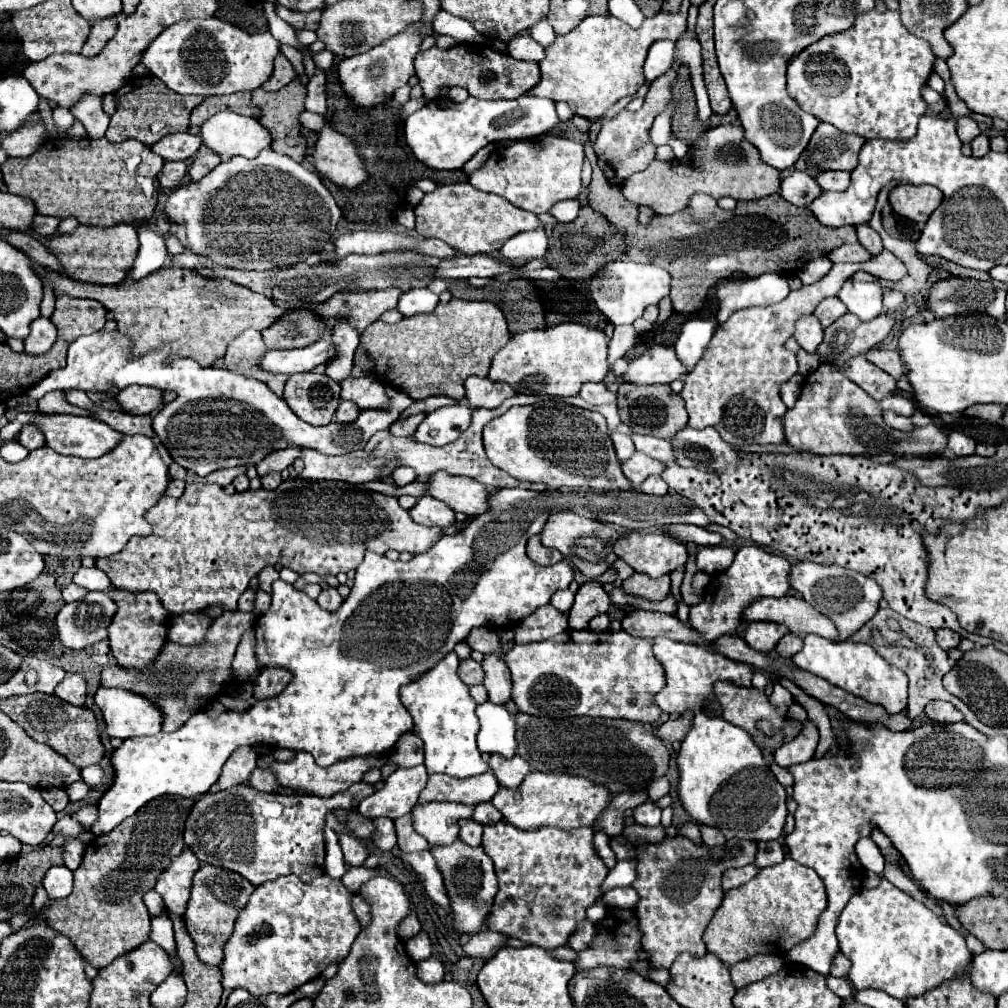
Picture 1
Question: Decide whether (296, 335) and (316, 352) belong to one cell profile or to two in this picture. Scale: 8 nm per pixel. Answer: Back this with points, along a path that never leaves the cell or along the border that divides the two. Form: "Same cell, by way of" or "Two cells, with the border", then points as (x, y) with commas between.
Two cells, with the border (268, 350), (289, 350), (303, 348), (307, 347), (307, 345), (311, 345), (311, 343), (315, 343), (317, 339), (322, 339), (326, 336)

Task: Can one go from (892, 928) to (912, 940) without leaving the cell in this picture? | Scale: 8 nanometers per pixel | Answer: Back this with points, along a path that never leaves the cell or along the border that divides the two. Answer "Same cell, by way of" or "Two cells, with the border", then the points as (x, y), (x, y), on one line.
Same cell, by way of (903, 929)

